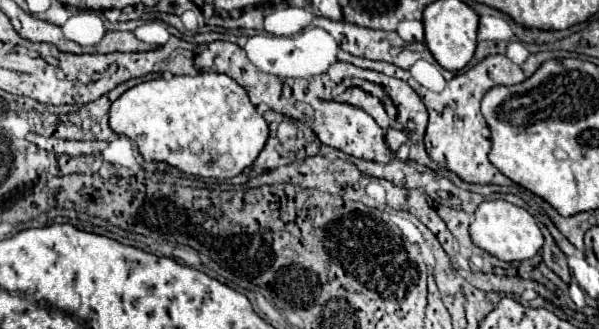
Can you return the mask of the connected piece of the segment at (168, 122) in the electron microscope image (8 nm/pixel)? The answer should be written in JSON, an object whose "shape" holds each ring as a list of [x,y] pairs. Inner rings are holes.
{"shape":[[[222,73],[144,81],[112,103],[110,127],[134,139],[144,159],[166,161],[188,175],[214,179],[234,177],[250,167],[270,135],[248,91]]]}

